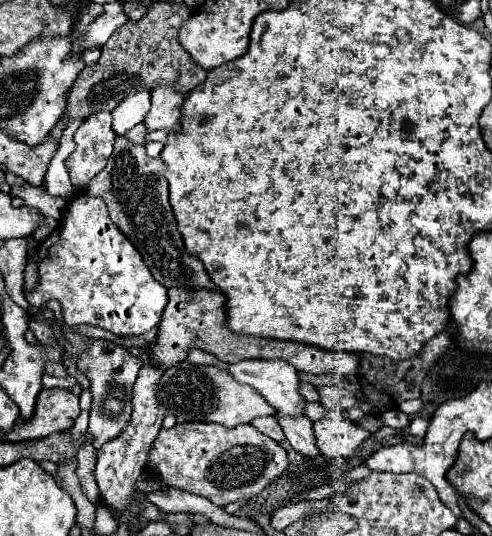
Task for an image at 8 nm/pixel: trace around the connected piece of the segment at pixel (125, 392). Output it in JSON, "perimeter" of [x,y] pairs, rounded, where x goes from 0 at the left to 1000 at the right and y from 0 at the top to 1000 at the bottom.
{"perimeter":[[[195,632],[179,640],[179,651],[159,670],[159,688],[175,696],[183,707],[183,729],[187,729],[187,763],[183,763],[183,797],[179,804],[191,815],[191,834],[211,830],[215,823],[240,815],[248,808],[256,785],[264,782],[264,741],[268,741],[268,718],[280,703],[280,692],[289,685],[289,670],[268,666],[256,651],[240,647],[228,636]]]}

